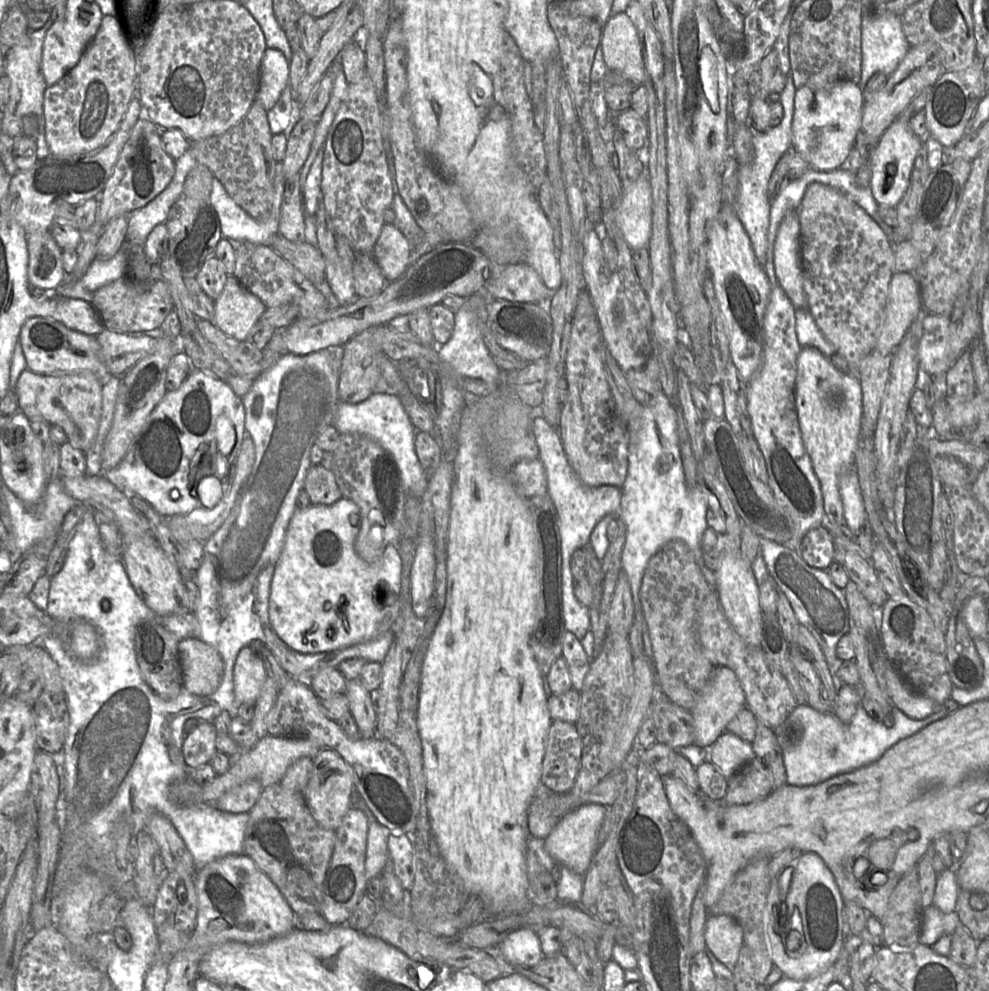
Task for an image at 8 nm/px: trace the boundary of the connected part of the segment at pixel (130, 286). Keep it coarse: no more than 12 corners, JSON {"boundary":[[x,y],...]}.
{"boundary":[[125,275],[97,289],[104,328],[142,334],[173,310],[162,278]]}

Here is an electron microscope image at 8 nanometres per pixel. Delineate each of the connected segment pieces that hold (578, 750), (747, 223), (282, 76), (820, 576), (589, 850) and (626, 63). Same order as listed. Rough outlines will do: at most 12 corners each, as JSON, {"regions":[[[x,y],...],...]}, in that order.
{"regions":[[[553,720],[541,783],[568,792],[582,760],[574,723]],[[789,72],[781,122],[753,126],[754,160],[739,164],[733,209],[765,267],[768,181],[792,147],[796,87]],[[267,48],[255,101],[268,112],[288,84],[289,62]],[[761,538],[769,576],[835,682],[850,627],[844,589],[797,548]],[[586,804],[545,839],[546,852],[584,876],[607,808]],[[626,12],[611,15],[600,46],[610,70],[648,83],[642,44]]]}

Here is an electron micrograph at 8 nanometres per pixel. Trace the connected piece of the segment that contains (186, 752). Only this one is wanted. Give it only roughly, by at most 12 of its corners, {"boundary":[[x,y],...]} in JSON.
{"boundary":[[200,721],[183,741],[189,770],[210,763],[217,752],[212,722]]}

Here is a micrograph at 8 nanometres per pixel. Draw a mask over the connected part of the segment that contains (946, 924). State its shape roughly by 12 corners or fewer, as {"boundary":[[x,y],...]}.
{"boundary":[[932,905],[922,915],[920,942],[932,947],[964,928],[956,911]]}

